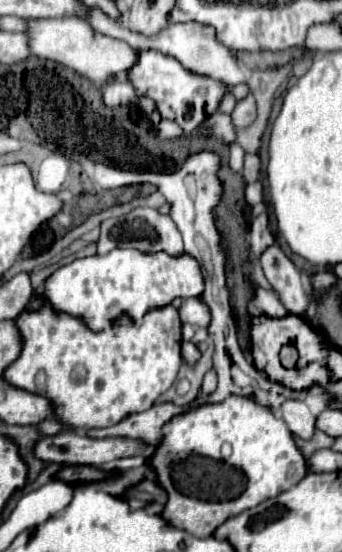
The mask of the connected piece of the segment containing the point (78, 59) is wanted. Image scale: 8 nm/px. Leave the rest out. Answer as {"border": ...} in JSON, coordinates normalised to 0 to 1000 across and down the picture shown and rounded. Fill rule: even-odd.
{"border":[[[155,31],[155,34],[79,34],[73,63],[85,71],[85,89],[120,107],[167,111],[272,150],[295,150],[325,132],[371,129],[401,111],[401,92],[383,89],[365,74],[307,67],[278,60],[260,42],[231,31]]]}

